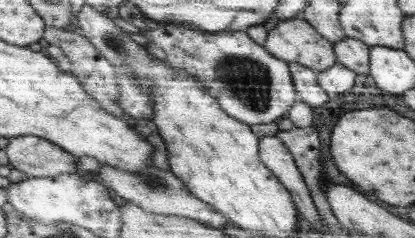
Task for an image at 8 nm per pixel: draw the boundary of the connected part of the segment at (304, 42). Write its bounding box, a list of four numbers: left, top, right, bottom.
[264,16,338,73]

